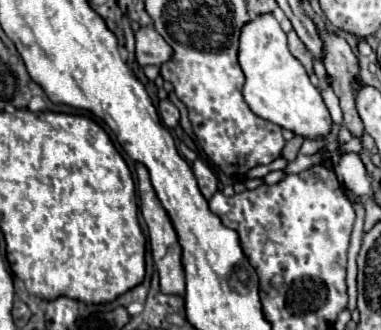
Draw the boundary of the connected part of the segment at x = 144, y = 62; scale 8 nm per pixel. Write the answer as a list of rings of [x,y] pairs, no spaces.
[[[140,28],[136,34],[136,62],[140,66],[162,66],[170,60],[172,48],[166,44],[166,40],[154,30],[154,28]]]

